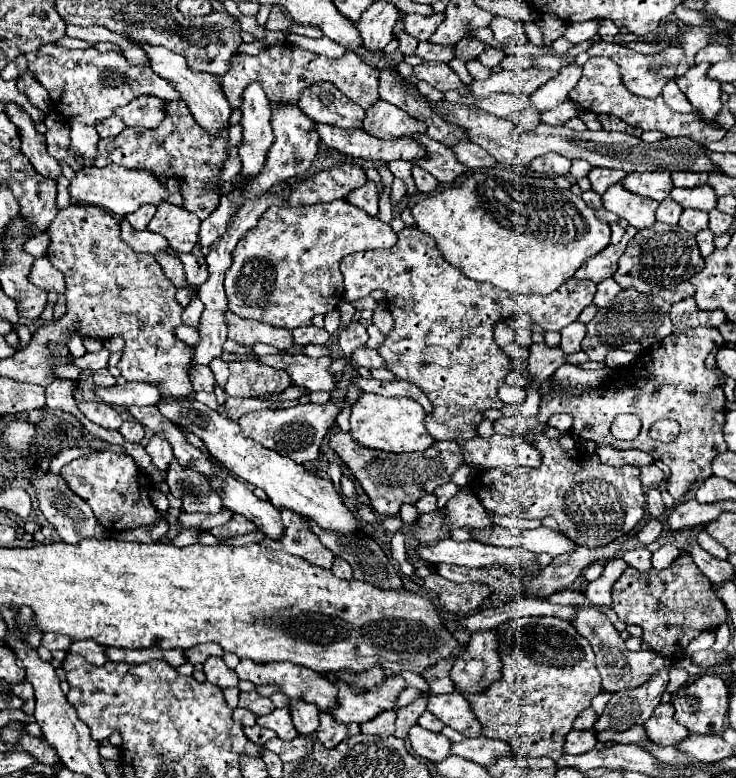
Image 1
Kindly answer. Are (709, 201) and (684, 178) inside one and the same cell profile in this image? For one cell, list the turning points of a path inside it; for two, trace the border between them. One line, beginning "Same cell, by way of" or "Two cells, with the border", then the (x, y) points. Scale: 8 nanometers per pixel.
Two cells, with the border (674, 186), (692, 189), (693, 187), (700, 187), (701, 185), (707, 184)

